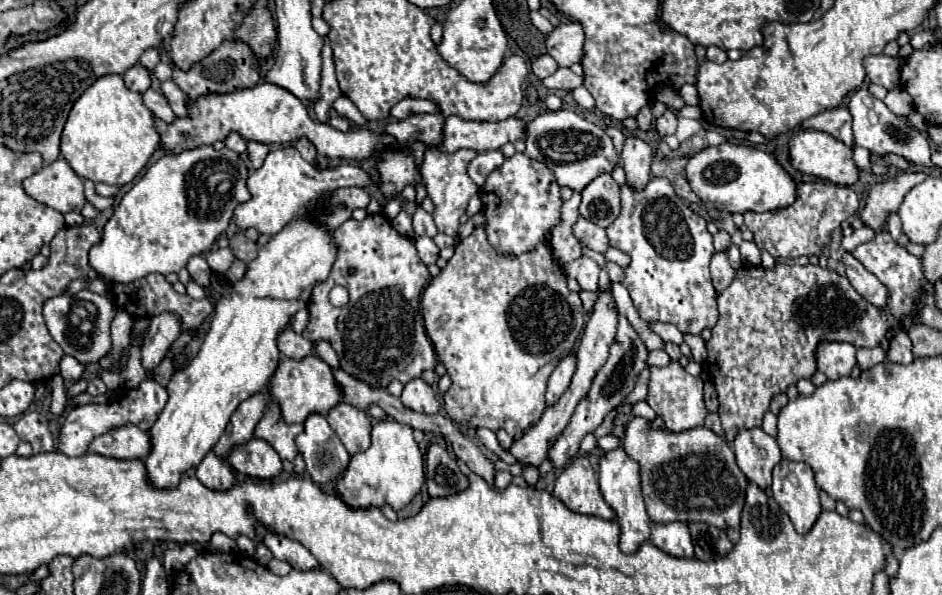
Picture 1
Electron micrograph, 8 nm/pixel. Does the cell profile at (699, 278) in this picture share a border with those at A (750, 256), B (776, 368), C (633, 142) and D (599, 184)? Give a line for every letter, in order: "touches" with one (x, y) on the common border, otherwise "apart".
A: apart
B: touches (717, 310)
C: touches (640, 188)
D: touches (620, 208)

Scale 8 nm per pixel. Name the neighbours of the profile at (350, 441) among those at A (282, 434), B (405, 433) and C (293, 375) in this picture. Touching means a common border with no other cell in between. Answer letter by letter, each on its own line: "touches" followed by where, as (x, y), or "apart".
A: apart
B: touches (370, 442)
C: touches (332, 406)

